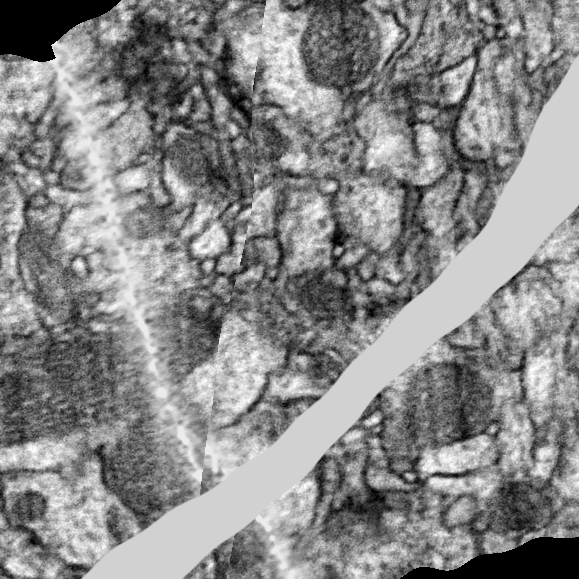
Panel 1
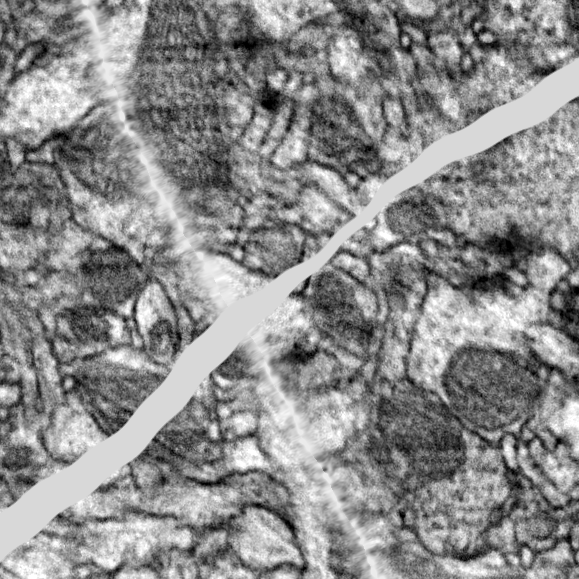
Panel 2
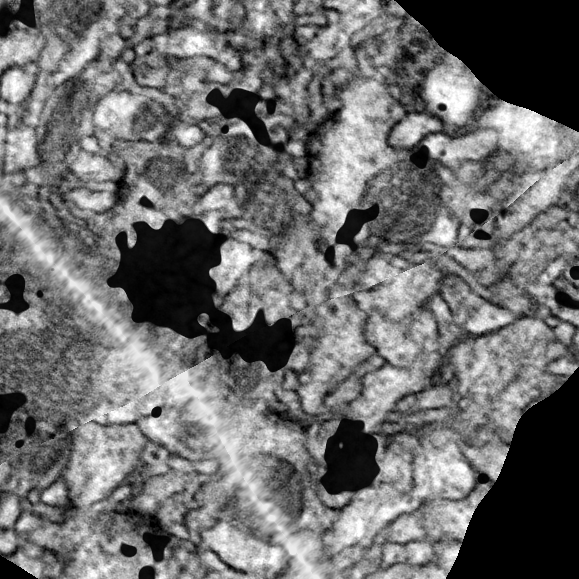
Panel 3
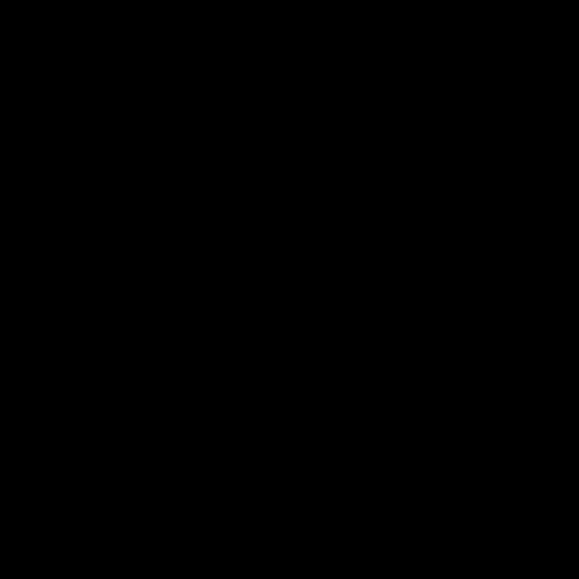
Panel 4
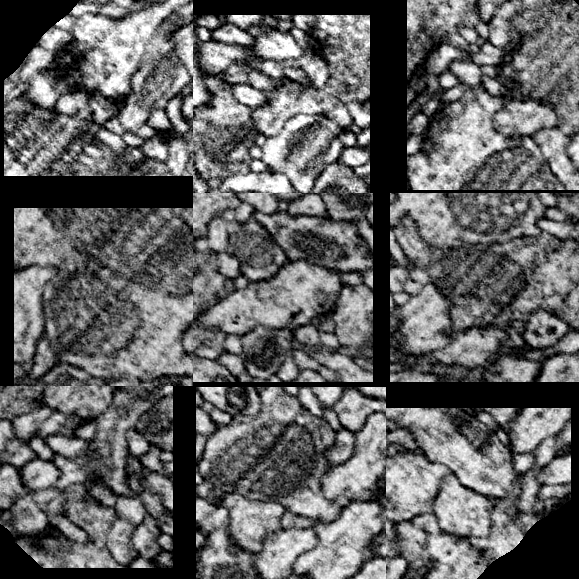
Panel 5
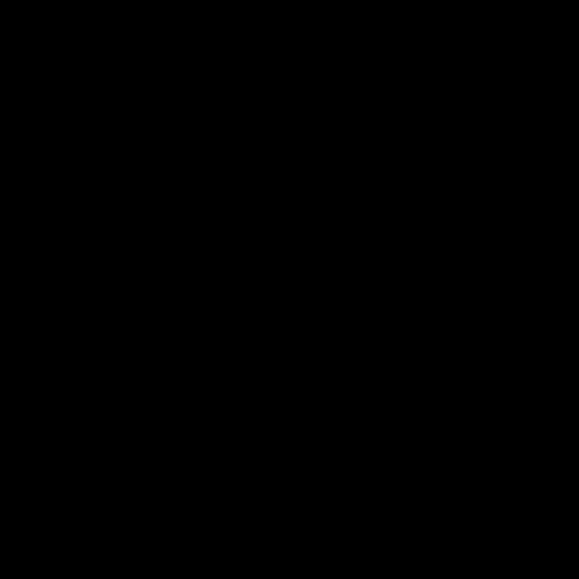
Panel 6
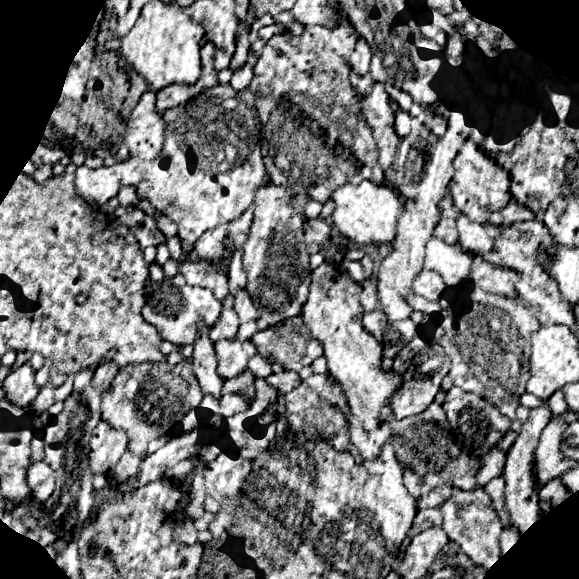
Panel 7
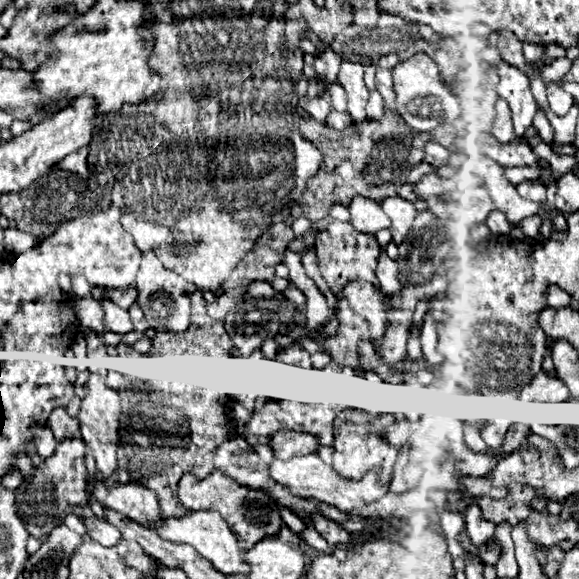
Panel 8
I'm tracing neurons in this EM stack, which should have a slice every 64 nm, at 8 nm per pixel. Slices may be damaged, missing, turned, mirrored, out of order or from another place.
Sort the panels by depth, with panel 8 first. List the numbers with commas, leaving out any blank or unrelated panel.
8, 3, 1, 5, 2, 7

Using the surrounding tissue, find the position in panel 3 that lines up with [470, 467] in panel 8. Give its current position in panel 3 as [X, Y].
[482, 258]

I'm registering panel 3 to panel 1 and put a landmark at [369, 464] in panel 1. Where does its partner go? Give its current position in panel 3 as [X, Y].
[172, 499]

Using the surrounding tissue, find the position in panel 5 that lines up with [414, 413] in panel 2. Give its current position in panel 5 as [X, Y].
[462, 267]

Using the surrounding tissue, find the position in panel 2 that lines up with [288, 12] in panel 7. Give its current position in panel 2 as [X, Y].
[512, 521]

